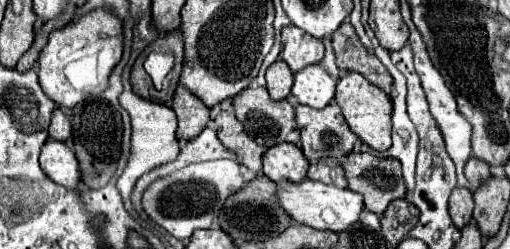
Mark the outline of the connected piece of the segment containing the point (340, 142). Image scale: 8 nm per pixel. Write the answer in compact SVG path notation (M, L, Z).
M335 102L323 110L313 110L301 104L295 110L297 124L301 130L303 152L309 162L319 160L323 156L341 158L353 150L357 136L347 126L341 108Z

